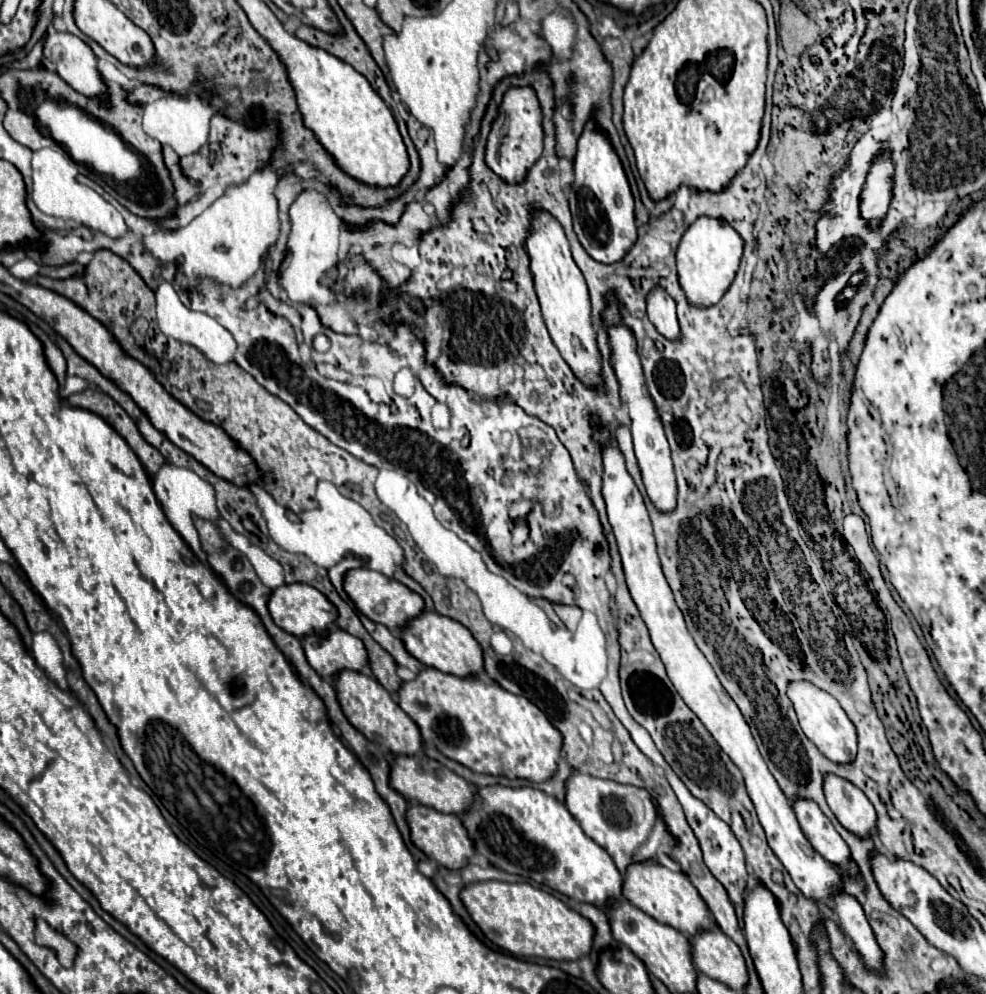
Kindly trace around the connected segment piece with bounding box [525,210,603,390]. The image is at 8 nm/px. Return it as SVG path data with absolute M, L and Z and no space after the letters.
M545 210L533 214L531 234L527 238L527 252L531 258L531 272L535 278L535 290L541 302L543 318L551 334L553 344L569 364L573 374L591 390L603 388L601 376L601 352L597 346L597 332L591 322L591 302L585 278L569 252L569 242L559 222Z

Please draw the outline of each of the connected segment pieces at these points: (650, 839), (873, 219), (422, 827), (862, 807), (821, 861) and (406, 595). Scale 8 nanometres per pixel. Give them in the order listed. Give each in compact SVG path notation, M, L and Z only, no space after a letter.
M575 772L565 786L567 810L575 816L583 832L607 850L621 874L625 874L629 864L635 862L659 862L657 850L661 844L667 844L669 850L677 846L677 838L673 838L673 834L667 834L665 822L645 788L617 784L613 780L599 780L581 772Z
M881 154L875 158L861 194L861 216L871 226L877 226L887 212L891 200L891 182L893 182L893 162L889 154Z
M409 804L407 822L411 828L413 844L441 866L449 870L461 870L473 858L473 842L469 842L469 834L465 834L465 826L461 826L461 818L457 814L443 814L421 804Z
M827 774L825 798L831 812L835 814L835 818L841 822L845 830L849 830L857 838L873 836L877 826L877 812L857 786L835 774Z
M607 430L595 432L595 440L605 446L605 452L603 452L603 466L605 466L603 498L605 498L609 522L613 526L613 532L615 532L615 538L617 538L617 544L619 544L619 552L621 552L621 558L623 558L623 570L625 570L629 592L631 592L631 596L633 596L633 600L635 600L635 604L637 604L637 608L639 608L639 612L641 612L641 616L643 616L643 620L649 628L651 642L653 642L655 650L659 652L673 686L677 688L677 692L685 700L685 704L697 714L697 718L703 722L703 726L711 732L711 736L721 746L721 750L743 772L747 792L749 792L749 796L751 796L751 800L757 808L759 822L761 822L761 826L767 834L769 846L773 848L777 858L783 862L783 866L791 874L795 886L807 898L811 898L815 902L821 902L827 910L831 910L831 914L837 918L839 930L845 936L851 938L851 942L853 942L853 946L855 946L857 954L861 956L867 970L873 970L873 972L881 970L885 954L877 944L877 938L875 938L875 934L873 934L873 930L867 922L863 906L857 902L857 898L853 898L851 894L847 894L843 890L841 874L831 864L827 864L825 858L821 858L821 854L815 852L811 842L801 832L797 816L793 814L793 808L791 808L789 800L785 798L785 794L777 786L775 778L767 770L767 766L765 766L765 762L763 762L763 758L757 750L757 744L755 744L755 738L749 730L749 724L745 722L745 718L739 712L737 704L725 692L725 688L721 686L715 670L711 668L707 658L697 648L693 636L689 634L689 630L685 626L685 618L683 618L679 606L675 604L673 592L669 590L669 584L665 582L665 576L661 572L661 564L659 564L657 550L655 550L655 538L653 538L653 530L651 530L651 520L647 516L643 496L639 494L633 478L629 476L629 472L625 468L625 460L623 460L621 450L611 444L611 438L613 436Z
M369 568L351 570L345 576L343 586L345 586L345 592L351 596L351 600L355 602L355 606L361 614L365 614L369 620L373 620L377 624L387 626L389 630L405 628L409 624L409 620L417 618L425 610L425 602L417 592L413 592L405 584L391 580L391 578L385 578L385 574L369 570Z

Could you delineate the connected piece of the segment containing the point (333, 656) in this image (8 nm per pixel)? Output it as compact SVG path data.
M331 628L327 638L315 634L303 638L303 648L311 668L321 678L337 678L341 670L361 672L369 666L363 642L339 628Z

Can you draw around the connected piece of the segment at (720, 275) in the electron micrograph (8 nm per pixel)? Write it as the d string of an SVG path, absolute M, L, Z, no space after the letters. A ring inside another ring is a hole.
M705 216L697 218L683 234L681 244L677 248L679 284L689 304L697 308L709 308L717 304L723 298L723 294L729 290L737 274L741 254L743 254L743 238L727 222L717 218L705 218Z

